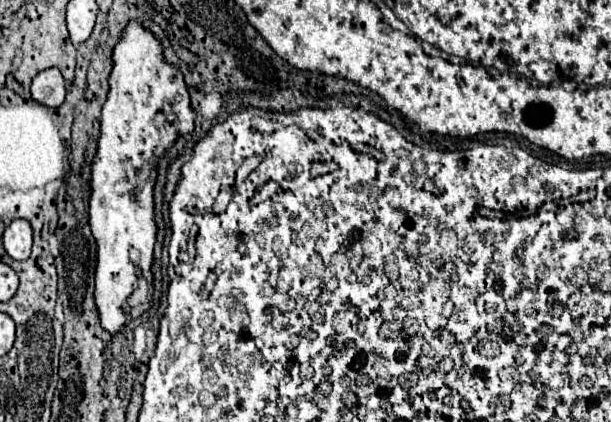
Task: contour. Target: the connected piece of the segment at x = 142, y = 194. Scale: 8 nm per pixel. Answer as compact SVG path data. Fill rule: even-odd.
M129 20L115 50L113 70L109 74L109 94L101 110L101 136L97 154L91 164L91 198L89 198L89 228L97 242L97 266L95 266L95 304L99 310L99 324L111 336L119 334L125 324L139 318L151 308L153 300L153 248L157 242L153 188L157 180L155 158L163 156L179 136L191 134L195 126L195 108L191 104L189 86L177 64L165 62L163 42L147 30L141 22Z

